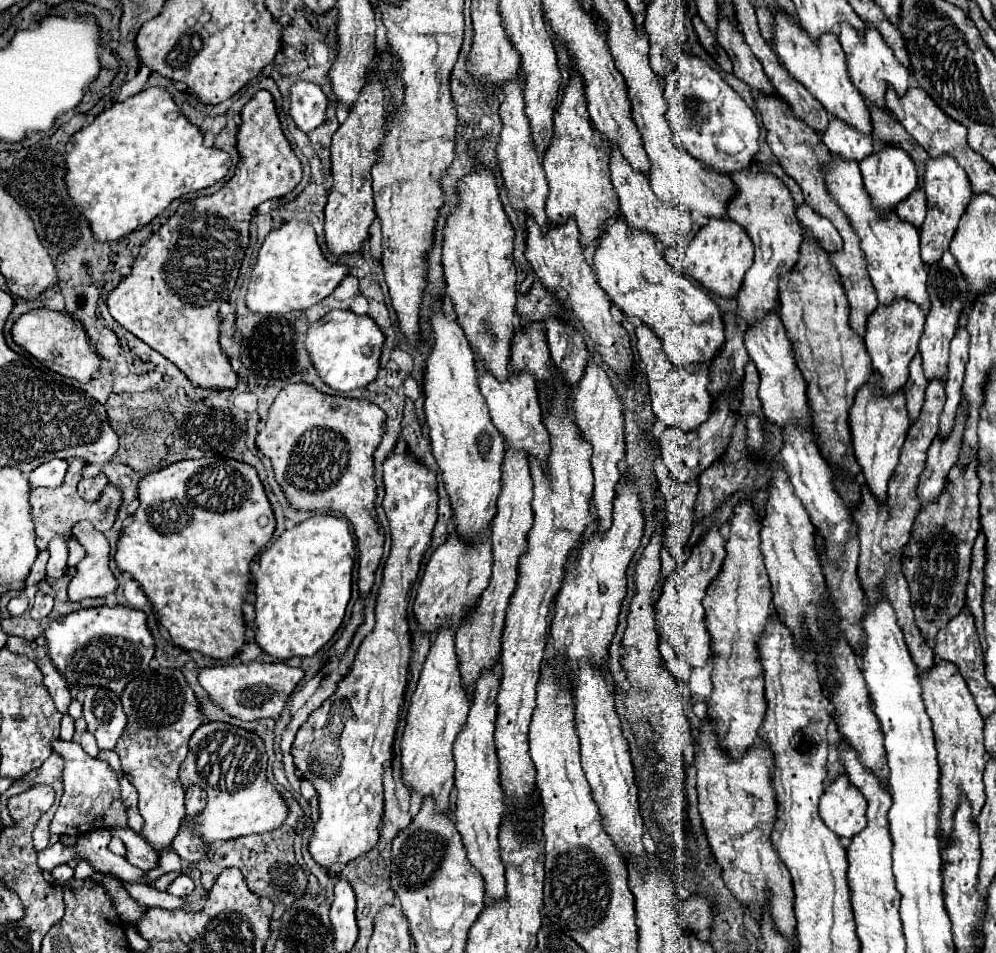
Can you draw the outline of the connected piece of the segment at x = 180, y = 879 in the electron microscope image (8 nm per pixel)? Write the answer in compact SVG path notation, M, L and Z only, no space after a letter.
M186 873L178 875L178 877L170 883L170 887L168 887L168 893L174 895L174 897L186 897L186 895L190 895L192 891L194 891L194 881L192 881Z

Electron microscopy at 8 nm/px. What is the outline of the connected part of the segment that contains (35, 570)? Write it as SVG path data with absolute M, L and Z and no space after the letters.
M46 551L38 553L36 563L34 563L34 567L30 569L30 573L28 573L26 581L24 581L24 587L34 587L46 577L46 561L48 561L48 553Z

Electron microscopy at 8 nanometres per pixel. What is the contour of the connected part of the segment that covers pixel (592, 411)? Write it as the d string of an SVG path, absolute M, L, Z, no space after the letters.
M588 359L586 369L582 379L578 381L576 393L574 393L574 413L576 413L576 423L582 429L582 433L588 437L592 443L592 471L594 471L594 505L598 511L598 521L600 529L606 531L612 523L612 501L614 501L614 491L616 483L620 483L620 469L618 463L624 457L624 403L618 395L618 391L612 385L612 379L608 377L606 369L602 363L596 359Z

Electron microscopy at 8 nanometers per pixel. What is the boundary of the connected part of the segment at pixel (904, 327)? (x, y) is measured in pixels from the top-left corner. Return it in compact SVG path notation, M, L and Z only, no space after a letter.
M896 297L896 303L890 305L878 305L878 309L868 317L868 331L864 343L872 359L872 367L882 375L878 393L894 393L906 383L908 365L918 351L918 341L924 331L924 319L924 309L904 297Z

